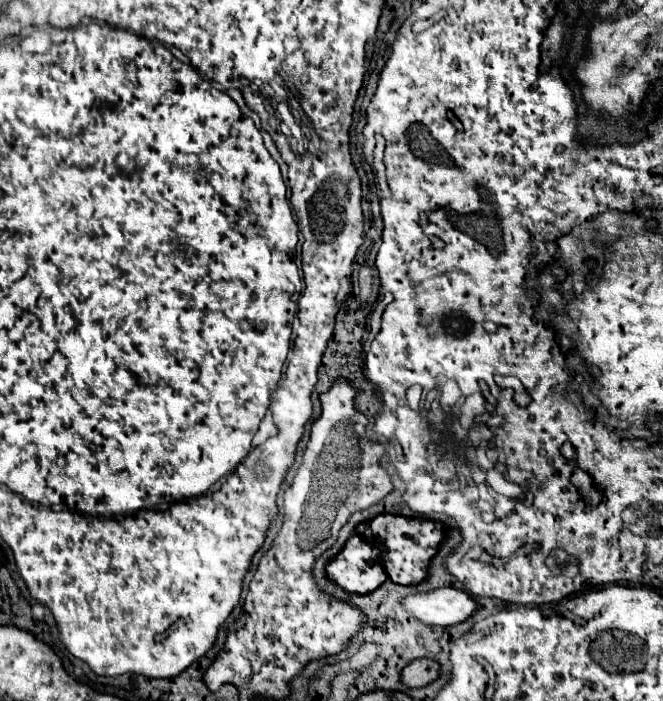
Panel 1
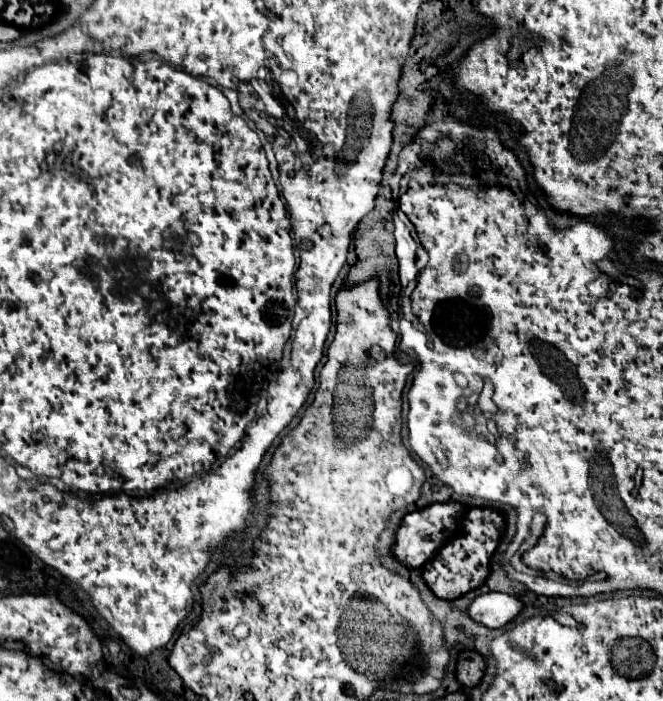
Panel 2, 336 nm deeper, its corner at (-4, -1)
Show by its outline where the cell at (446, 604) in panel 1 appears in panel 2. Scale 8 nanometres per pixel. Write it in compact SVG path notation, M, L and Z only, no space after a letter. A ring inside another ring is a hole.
M485 593L473 599L467 613L473 621L489 629L499 629L509 623L521 609L523 603L517 597L511 597L507 593Z

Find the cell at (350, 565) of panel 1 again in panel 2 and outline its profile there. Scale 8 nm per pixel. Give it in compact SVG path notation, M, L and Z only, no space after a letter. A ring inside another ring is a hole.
M435 503L405 515L395 531L395 543L391 547L395 559L407 569L419 569L437 549L441 549L441 545L445 545L445 541L449 541L449 537L453 537L453 529L457 529L457 521L461 521L461 517L465 517L465 507L459 503Z

